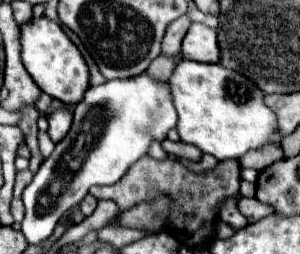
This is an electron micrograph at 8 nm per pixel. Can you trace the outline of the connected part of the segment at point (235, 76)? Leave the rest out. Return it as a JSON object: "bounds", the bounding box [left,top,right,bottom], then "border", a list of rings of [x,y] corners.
{"bounds":[169,59,281,161],"border":[[[185,59],[177,63],[169,83],[179,113],[177,131],[181,141],[197,145],[203,153],[209,153],[219,161],[239,159],[251,149],[281,141],[275,111],[267,107],[263,91],[259,91],[245,75],[231,71],[221,63],[197,63]]]}

